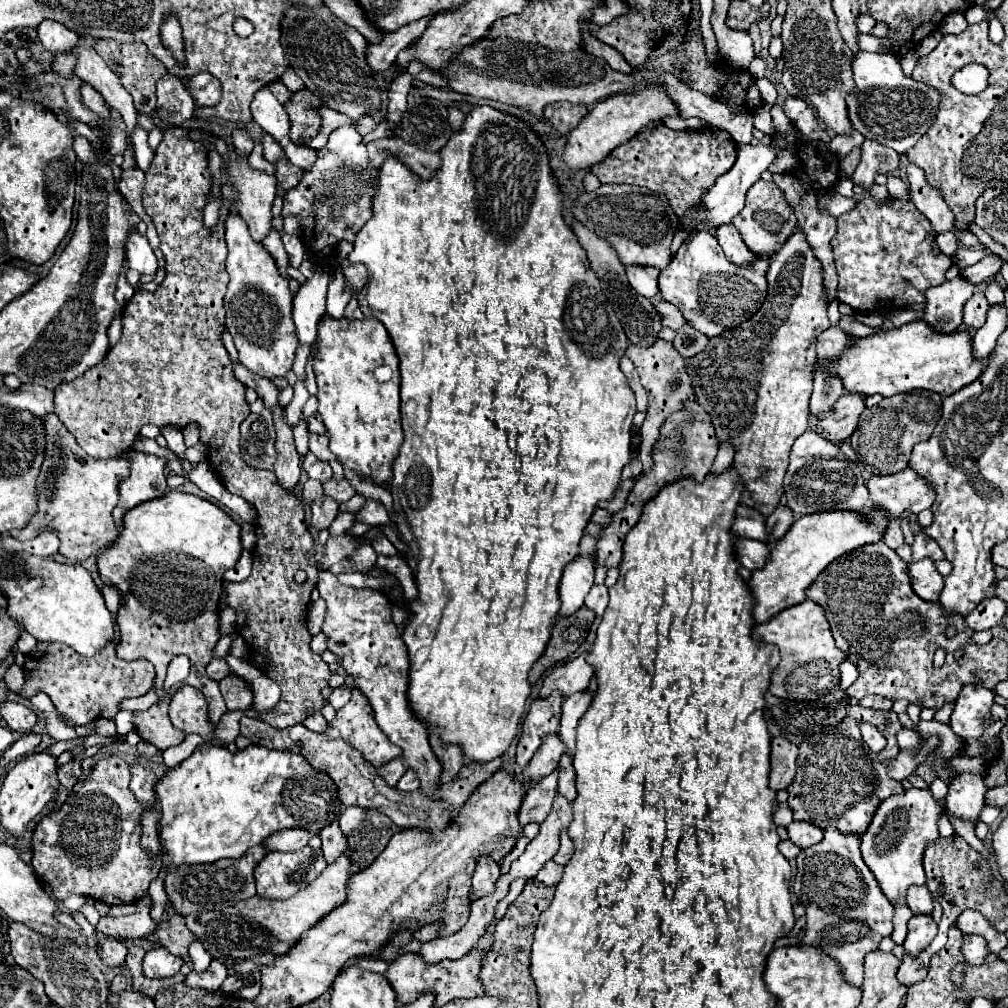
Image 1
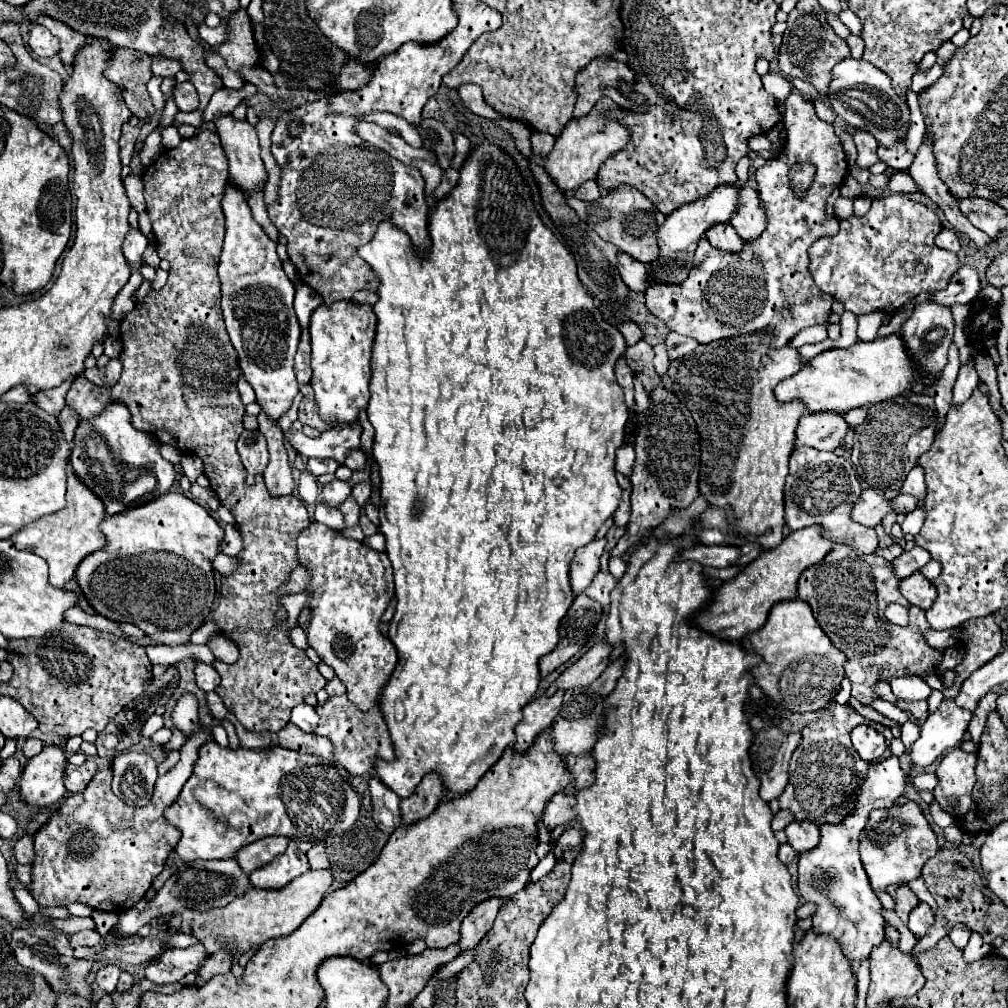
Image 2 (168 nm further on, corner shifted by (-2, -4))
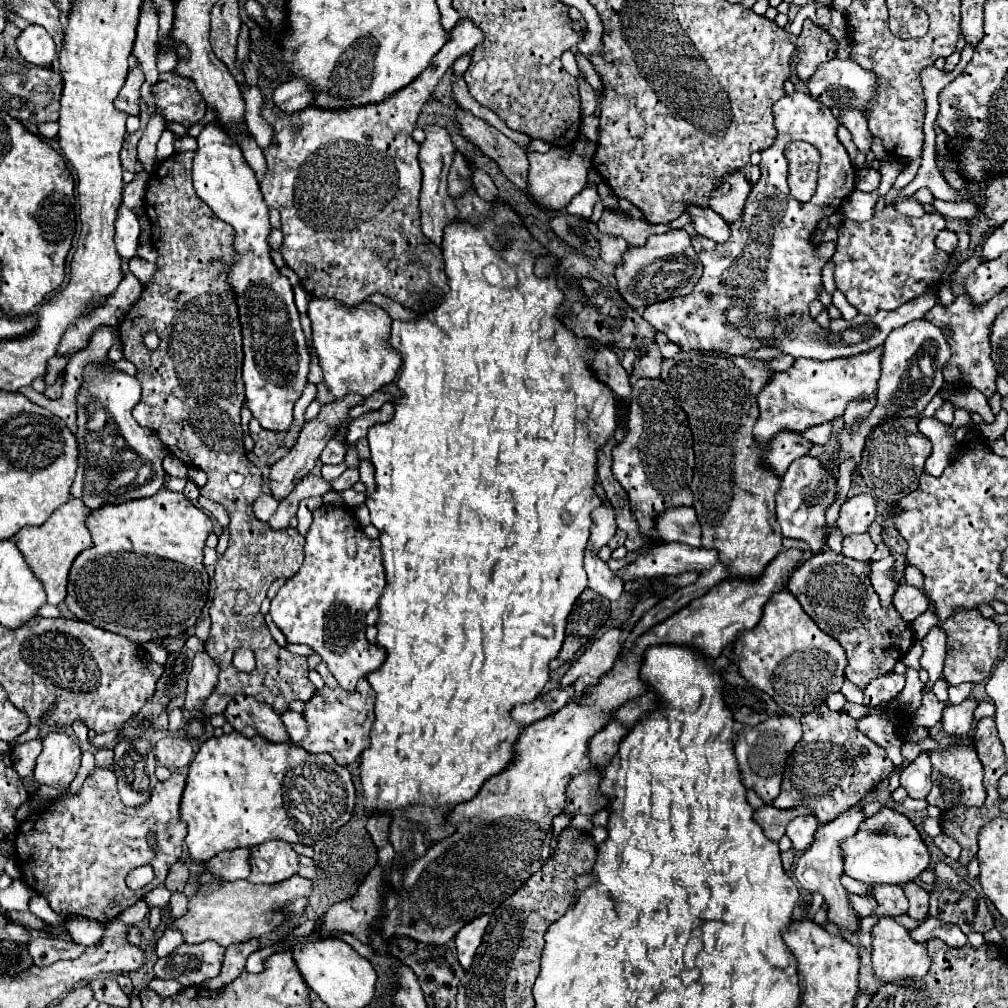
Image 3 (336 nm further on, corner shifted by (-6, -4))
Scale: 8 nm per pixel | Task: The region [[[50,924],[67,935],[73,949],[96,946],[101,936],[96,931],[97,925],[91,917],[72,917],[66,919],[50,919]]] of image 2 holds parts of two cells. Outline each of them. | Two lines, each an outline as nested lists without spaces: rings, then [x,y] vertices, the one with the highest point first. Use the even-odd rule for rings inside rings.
[[[72,917],[66,919],[50,919],[50,924],[60,930],[60,932],[71,935],[76,934],[76,932],[81,932],[81,930],[95,930],[97,925],[94,923],[91,917]]]
[[[81,930],[81,932],[76,932],[76,934],[67,935],[69,944],[71,944],[71,947],[73,949],[79,948],[79,947],[88,947],[92,948],[93,946],[96,946],[100,940],[101,936],[98,934],[98,932],[95,930]]]

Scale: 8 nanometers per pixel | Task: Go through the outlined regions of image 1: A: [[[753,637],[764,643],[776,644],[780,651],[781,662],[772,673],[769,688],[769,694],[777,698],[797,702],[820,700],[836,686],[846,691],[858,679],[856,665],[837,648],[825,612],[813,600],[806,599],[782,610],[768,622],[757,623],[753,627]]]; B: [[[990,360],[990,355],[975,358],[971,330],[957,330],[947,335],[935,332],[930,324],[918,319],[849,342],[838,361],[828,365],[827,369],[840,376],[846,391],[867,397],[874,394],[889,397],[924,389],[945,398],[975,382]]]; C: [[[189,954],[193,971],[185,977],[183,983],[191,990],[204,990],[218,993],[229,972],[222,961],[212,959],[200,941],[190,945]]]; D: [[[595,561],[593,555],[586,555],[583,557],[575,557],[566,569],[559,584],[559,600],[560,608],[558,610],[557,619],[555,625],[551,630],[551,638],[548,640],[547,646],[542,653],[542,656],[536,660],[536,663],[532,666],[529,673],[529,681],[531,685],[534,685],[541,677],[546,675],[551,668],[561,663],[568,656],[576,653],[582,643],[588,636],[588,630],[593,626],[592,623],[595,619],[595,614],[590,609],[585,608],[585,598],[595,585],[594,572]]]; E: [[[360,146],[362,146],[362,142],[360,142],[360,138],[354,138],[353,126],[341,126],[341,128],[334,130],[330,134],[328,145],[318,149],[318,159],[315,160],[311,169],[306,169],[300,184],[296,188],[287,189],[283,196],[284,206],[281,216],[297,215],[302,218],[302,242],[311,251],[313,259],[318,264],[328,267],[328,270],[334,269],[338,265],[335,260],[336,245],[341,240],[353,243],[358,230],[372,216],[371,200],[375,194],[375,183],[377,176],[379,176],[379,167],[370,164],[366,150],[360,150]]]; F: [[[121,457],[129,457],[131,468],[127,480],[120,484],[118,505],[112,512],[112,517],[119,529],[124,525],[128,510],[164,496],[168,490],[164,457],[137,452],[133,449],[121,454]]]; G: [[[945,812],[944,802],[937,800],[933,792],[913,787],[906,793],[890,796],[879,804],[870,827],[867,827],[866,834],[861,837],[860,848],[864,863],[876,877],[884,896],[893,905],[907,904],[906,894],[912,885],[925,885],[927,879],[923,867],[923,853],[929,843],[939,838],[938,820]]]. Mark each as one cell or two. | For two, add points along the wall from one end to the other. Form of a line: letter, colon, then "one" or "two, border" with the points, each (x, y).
A: two, border (846, 659), (838, 665), (840, 673), (839, 685)
B: one
C: two, border (212, 959), (203, 972), (192, 971)
D: two, border (584, 607), (580, 607), (565, 617), (556, 620)
E: one
F: one
G: one

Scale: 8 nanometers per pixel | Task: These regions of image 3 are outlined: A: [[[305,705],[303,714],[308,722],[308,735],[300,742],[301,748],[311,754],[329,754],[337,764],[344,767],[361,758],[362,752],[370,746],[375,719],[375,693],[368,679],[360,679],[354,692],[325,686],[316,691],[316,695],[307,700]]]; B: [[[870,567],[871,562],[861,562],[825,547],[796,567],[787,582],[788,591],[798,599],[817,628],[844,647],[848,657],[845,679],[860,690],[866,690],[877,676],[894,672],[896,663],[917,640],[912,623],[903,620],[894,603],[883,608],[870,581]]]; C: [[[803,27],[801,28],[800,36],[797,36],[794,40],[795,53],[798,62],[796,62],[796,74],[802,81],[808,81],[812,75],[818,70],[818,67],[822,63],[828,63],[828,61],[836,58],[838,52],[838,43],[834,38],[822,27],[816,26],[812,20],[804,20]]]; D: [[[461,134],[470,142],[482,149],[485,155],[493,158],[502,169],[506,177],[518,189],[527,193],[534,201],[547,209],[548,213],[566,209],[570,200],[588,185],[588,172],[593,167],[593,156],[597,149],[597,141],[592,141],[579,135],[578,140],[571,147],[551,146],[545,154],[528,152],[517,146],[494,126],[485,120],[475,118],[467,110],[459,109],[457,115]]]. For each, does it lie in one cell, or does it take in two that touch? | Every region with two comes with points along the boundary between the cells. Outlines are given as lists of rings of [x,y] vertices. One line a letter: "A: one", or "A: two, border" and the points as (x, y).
A: one
B: one
C: one
D: two, border (527, 154), (528, 174), (528, 193)

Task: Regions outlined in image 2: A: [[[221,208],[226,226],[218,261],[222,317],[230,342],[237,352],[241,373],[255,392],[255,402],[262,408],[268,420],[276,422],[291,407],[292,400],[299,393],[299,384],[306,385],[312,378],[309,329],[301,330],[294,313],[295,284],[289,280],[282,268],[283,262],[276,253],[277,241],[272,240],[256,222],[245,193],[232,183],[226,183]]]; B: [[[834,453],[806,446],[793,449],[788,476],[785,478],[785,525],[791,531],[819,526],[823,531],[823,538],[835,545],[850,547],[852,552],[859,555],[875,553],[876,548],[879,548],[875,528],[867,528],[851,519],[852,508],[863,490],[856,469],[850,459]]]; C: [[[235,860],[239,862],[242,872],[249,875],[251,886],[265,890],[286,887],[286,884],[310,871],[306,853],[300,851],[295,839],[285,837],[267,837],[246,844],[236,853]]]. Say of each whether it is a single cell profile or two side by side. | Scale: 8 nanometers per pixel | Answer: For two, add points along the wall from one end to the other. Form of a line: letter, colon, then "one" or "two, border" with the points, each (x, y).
A: two, border (301, 330), (293, 363), (293, 371), (299, 383)
B: one
C: two, border (288, 838), (286, 847), (282, 852), (264, 865), (256, 867), (249, 875)

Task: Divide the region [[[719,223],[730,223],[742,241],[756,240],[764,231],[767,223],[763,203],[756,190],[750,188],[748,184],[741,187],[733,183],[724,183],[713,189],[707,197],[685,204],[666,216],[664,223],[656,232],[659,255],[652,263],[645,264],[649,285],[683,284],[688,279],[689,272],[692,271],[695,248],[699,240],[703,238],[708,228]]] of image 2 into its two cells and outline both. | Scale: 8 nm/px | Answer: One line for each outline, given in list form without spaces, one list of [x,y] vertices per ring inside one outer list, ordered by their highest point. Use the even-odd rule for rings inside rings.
[[[724,183],[724,185],[713,189],[707,197],[685,204],[666,216],[664,223],[656,232],[659,255],[652,263],[645,264],[649,285],[679,285],[688,279],[689,272],[693,268],[695,248],[697,248],[699,240],[703,238],[702,236],[708,228],[719,223],[729,223],[739,207],[739,192],[741,190],[741,186]]]
[[[744,184],[739,192],[739,207],[729,223],[736,229],[742,241],[756,240],[767,223],[760,196],[754,188]]]

